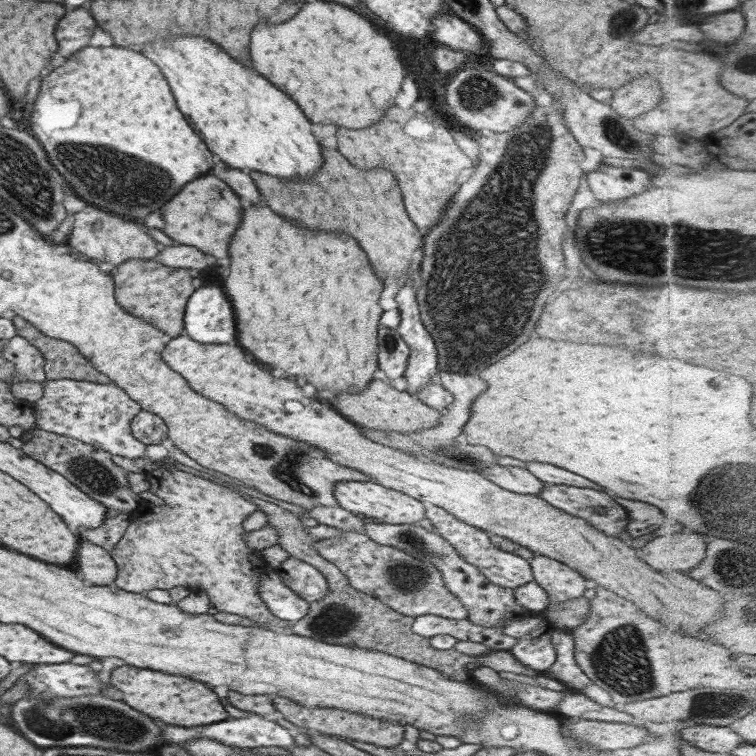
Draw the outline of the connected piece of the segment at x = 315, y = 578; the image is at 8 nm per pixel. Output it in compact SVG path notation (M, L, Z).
M288 557L276 568L282 582L289 586L296 595L307 600L308 603L316 602L325 597L329 586L325 576L311 564L296 557Z

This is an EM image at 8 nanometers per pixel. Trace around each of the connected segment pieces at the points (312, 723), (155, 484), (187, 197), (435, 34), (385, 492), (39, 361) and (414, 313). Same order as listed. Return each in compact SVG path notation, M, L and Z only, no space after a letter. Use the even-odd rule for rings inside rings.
M277 695L272 697L272 702L276 710L279 710L284 718L286 718L285 721L292 724L294 723L302 730L311 732L317 731L318 733L332 735L355 744L367 742L376 747L384 746L386 748L392 748L393 746L398 746L402 742L405 733L405 728L400 723L394 724L392 721L372 718L365 714L352 712L351 710L340 710L338 708L330 707L324 708L320 706L302 706L289 698Z
M160 467L150 471L147 477L151 484L149 491L154 496L161 497L164 500L164 505L154 505L146 512L131 515L123 537L116 544L114 550L110 552L112 558L116 560L116 564L104 548L100 548L88 540L80 542L78 556L76 556L76 570L82 572L82 576L90 578L92 584L106 586L106 584L112 584L116 580L116 568L118 568L118 580L116 580L118 588L132 593L142 593L144 590L152 590L153 588L169 591L174 586L192 586L192 588L204 591L218 612L236 614L256 622L263 629L272 627L275 632L282 632L286 628L287 622L274 617L274 614L270 613L258 594L258 580L263 573L271 570L270 566L261 557L259 551L248 546L243 537L245 532L243 520L258 510L257 506L249 500L248 495L242 493L238 486L224 482L212 482L178 469L168 470Z
M204 176L186 184L168 204L164 204L162 214L164 214L164 224L166 224L164 232L168 236L172 234L172 240L186 246L196 246L198 250L216 258L228 256L228 244L232 240L232 234L242 222L242 206L240 206L238 196L216 176ZM220 198L228 198L230 202L228 210L224 210L222 206L214 206ZM212 214L234 214L236 218L234 218L234 224L228 224L224 220L212 218Z
M446 10L432 20L435 29L430 33L434 40L454 50L468 53L484 53L489 44L484 36L471 24Z
M338 481L333 490L338 504L365 522L378 524L418 524L425 518L425 504L403 492L386 488L372 481Z
M14 335L3 348L3 357L12 361L15 366L15 377L9 384L20 384L22 381L46 381L44 373L45 357L39 348L25 338Z
M401 288L395 298L401 312L401 321L396 329L410 349L403 376L412 391L410 394L413 395L436 379L438 360L434 339L420 318L414 290L416 288Z

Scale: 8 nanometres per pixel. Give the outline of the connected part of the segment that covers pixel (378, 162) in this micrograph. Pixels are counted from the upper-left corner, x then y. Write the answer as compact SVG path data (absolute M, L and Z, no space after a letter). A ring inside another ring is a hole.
M394 106L386 112L382 122L374 124L372 128L340 128L336 136L338 152L343 154L348 162L354 162L356 168L385 168L394 174L409 217L420 228L422 236L426 236L440 222L440 216L444 214L446 206L451 204L458 174L462 174L462 170L470 166L470 157L458 148L452 134L448 132L448 127L432 118L432 114L424 116L412 108L402 110Z

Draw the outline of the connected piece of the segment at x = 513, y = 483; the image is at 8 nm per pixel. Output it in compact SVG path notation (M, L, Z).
M494 464L490 468L481 470L480 473L500 488L516 494L538 495L542 492L545 485L526 467L521 468Z

